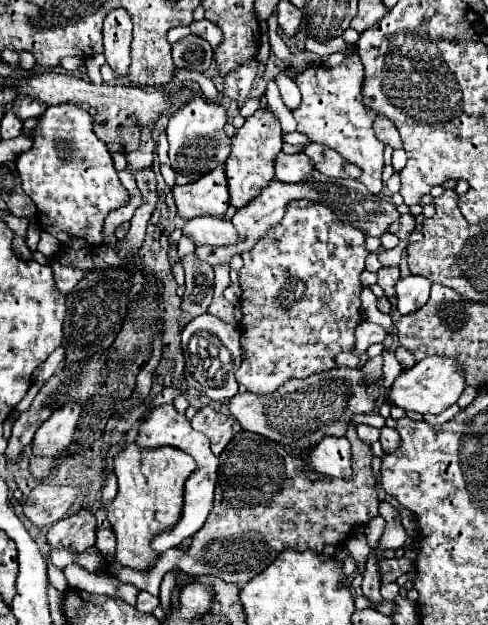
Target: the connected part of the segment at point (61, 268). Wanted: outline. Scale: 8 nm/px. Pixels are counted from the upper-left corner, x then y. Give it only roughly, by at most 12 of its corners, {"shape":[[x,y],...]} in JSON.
{"shape":[[50,260],[55,287],[61,295],[69,295],[85,277],[71,265]]}

